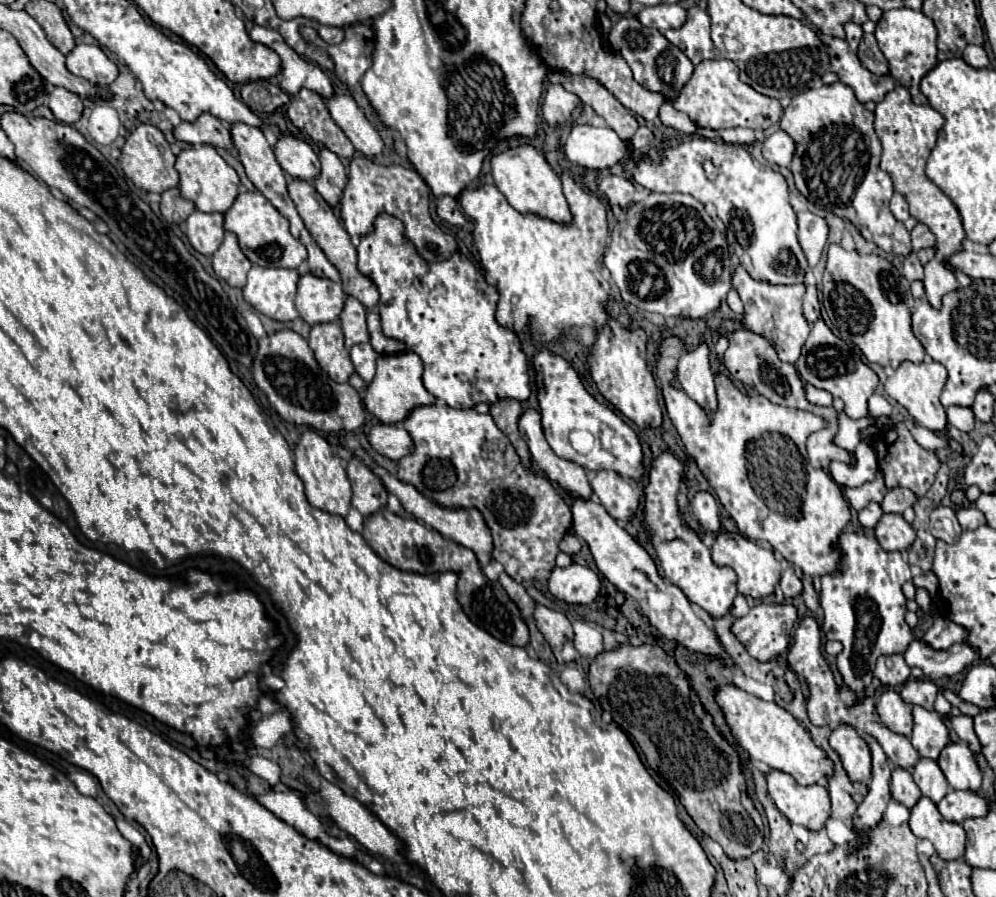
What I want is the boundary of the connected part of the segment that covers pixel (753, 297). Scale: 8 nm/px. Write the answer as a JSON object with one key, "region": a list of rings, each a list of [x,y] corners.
{"region":[[[742,265],[734,269],[732,285],[744,303],[744,315],[738,321],[740,327],[768,339],[782,361],[794,363],[800,357],[800,349],[810,335],[810,323],[804,319],[804,313],[802,313],[802,299],[804,299],[806,287],[802,283],[800,285],[770,285],[768,281],[754,281]]]}

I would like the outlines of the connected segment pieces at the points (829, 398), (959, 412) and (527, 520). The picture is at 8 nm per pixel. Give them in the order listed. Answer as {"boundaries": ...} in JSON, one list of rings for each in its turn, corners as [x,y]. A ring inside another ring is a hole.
{"boundaries":[[[[804,385],[806,389],[806,397],[808,401],[814,405],[830,406],[833,401],[833,396],[822,389],[816,389],[814,385]]],[[[948,407],[946,409],[948,423],[960,431],[972,431],[974,429],[974,413],[966,407]]],[[[434,403],[434,405],[422,405],[416,407],[410,417],[404,421],[404,427],[414,439],[414,453],[400,459],[398,465],[398,479],[402,483],[414,485],[426,499],[434,501],[440,507],[446,509],[478,509],[492,533],[494,549],[492,559],[500,561],[506,569],[506,573],[522,583],[522,581],[534,581],[540,577],[550,577],[554,569],[554,559],[560,553],[558,541],[570,531],[572,527],[572,513],[566,499],[558,493],[558,489],[552,485],[552,481],[534,469],[528,469],[518,453],[514,451],[508,437],[496,427],[494,419],[486,413],[480,415],[474,409],[454,409],[446,403]]]]}

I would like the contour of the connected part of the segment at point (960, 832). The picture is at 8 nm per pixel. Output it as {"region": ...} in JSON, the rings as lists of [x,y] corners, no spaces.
{"region":[[[920,797],[918,805],[910,809],[910,829],[916,837],[930,839],[942,859],[958,859],[964,855],[966,833],[962,825],[946,821],[928,797]]]}

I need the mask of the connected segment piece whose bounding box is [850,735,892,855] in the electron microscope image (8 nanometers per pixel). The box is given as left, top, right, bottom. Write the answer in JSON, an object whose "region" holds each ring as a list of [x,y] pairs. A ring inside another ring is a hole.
{"region":[[[864,735],[864,739],[868,741],[868,745],[872,749],[874,779],[868,783],[870,791],[868,791],[866,799],[860,803],[858,811],[854,813],[854,829],[858,833],[858,845],[850,849],[852,855],[858,853],[858,849],[862,849],[862,845],[868,845],[870,831],[876,829],[876,825],[880,823],[884,809],[886,809],[886,803],[890,799],[890,771],[892,769],[888,765],[888,759],[874,737]]]}

